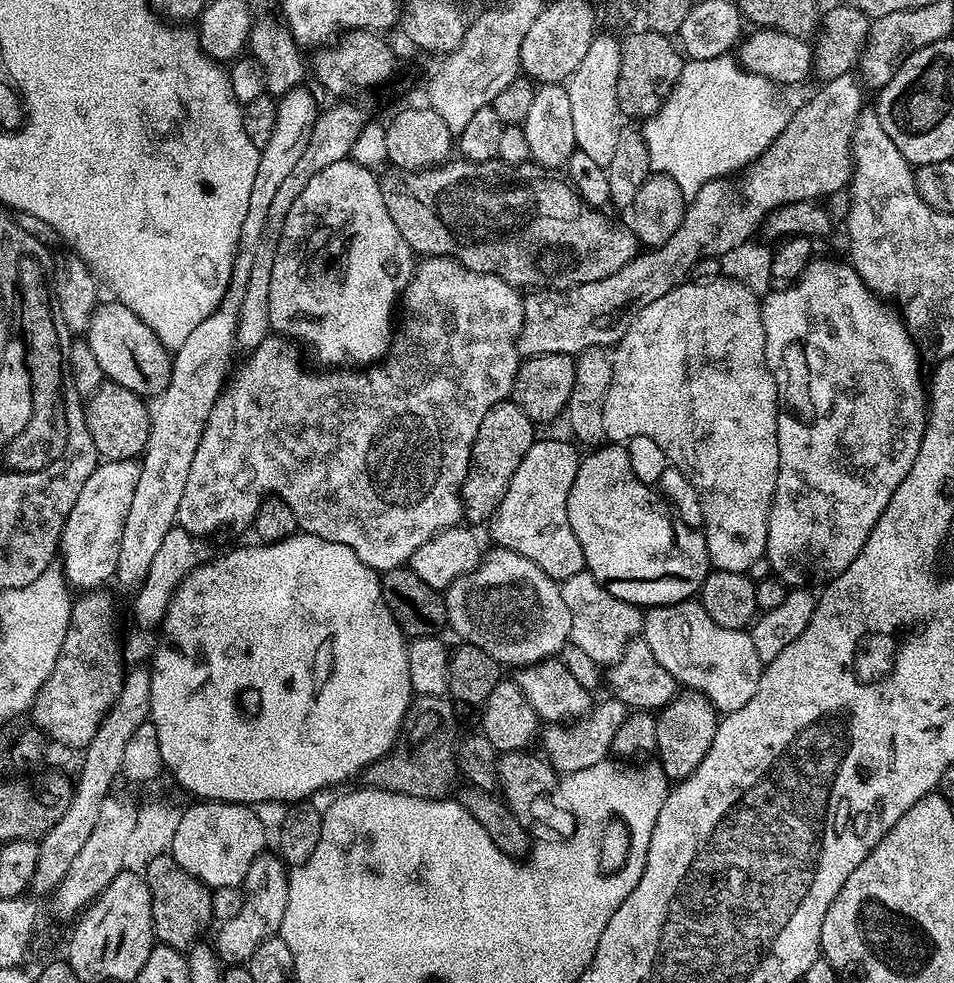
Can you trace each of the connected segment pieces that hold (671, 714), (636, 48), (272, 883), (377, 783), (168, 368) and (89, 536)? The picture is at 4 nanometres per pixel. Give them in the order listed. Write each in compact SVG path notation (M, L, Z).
M684 690L677 694L667 706L659 709L655 719L657 724L657 746L654 752L656 756L660 755L658 757L660 769L664 771L664 777L670 782L684 780L690 774L694 774L694 770L698 770L698 762L702 762L702 758L706 758L706 754L710 750L710 742L714 742L714 734L718 723L717 710L700 692Z
M642 28L640 32L634 32L621 39L620 53L622 54L622 66L620 67L618 80L618 98L621 115L628 118L634 116L638 120L645 120L653 116L672 92L672 87L678 82L682 74L686 60L681 49L669 37L658 34L649 28Z
M265 850L246 870L246 878L242 885L244 897L242 898L242 910L234 914L234 918L223 921L216 932L214 947L217 956L228 966L247 965L248 959L269 938L279 933L282 926L282 918L286 914L286 898L288 897L288 882L286 879L286 865L279 855L270 854Z
M416 696L414 706L408 709L400 739L388 755L364 769L363 783L369 788L385 788L414 798L439 800L447 797L451 793L448 791L457 787L456 728L458 717L451 699L444 696Z
M97 303L92 311L86 339L98 366L102 366L105 377L111 383L130 390L141 398L155 398L162 395L172 380L172 356L169 349L156 337L156 332L134 314L125 304Z
M104 460L86 478L86 486L82 486L82 494L78 494L74 510L70 510L64 523L58 549L59 559L64 559L62 571L69 589L80 588L81 593L100 590L107 585L104 584L107 580L115 577L122 530L139 477L140 466L136 460Z

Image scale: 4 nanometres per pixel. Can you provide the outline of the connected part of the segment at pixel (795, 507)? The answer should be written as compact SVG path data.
M813 259L807 270L792 284L776 290L780 292L772 292L768 297L763 297L760 305L764 353L780 395L780 410L776 414L780 473L770 506L766 555L772 567L772 575L777 576L792 590L801 586L813 586L812 584L826 585L838 578L838 574L842 574L842 570L846 570L846 566L850 566L854 558L858 558L858 550L862 550L870 530L874 530L890 498L894 498L894 490L898 490L902 478L910 474L910 466L914 466L914 458L918 458L918 446L924 437L926 423L926 380L925 377L924 380L920 377L920 356L916 353L918 344L900 319L899 311L893 310L881 297L868 289L851 263L839 264L836 260L820 259Z

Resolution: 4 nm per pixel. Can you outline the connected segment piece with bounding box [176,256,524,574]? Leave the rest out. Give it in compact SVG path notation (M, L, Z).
M430 256L417 263L411 282L404 288L402 312L403 308L404 317L401 320L399 317L387 356L359 370L303 372L300 369L300 360L292 349L295 347L276 334L269 334L259 346L251 349L245 355L248 357L245 358L244 365L231 373L224 391L210 410L202 442L198 442L190 475L186 478L186 490L182 490L182 502L178 502L176 524L185 528L190 535L203 538L212 538L215 532L220 532L223 528L247 529L258 514L261 500L271 494L275 499L286 502L290 510L294 510L296 527L301 533L326 538L326 542L342 542L342 546L350 546L350 550L354 550L354 554L358 554L358 558L362 558L362 562L366 562L366 566L370 566L378 574L405 567L411 561L414 550L422 546L422 542L430 542L436 532L457 527L464 515L460 487L464 485L468 473L472 447L478 438L478 426L482 426L482 418L486 418L495 404L511 397L514 378L522 363L520 351L516 349L516 340L520 337L524 321L524 296L502 278L470 270L451 256Z

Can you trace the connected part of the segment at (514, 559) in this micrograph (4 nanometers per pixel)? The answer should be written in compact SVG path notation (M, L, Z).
M493 547L492 553L485 555L473 572L458 578L444 592L444 601L448 611L448 628L460 635L459 639L466 644L486 650L502 666L508 664L512 670L525 668L527 664L536 664L539 660L553 659L563 650L570 640L570 610L562 602L560 584L548 575L530 558L514 554L514 550Z

